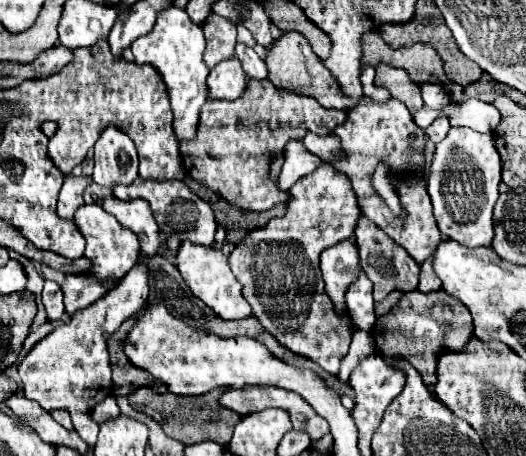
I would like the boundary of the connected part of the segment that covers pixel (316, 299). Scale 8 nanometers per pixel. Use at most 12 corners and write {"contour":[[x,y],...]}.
{"contour":[[333,164],[229,254],[253,316],[337,374],[351,330],[319,254],[361,216]]}

